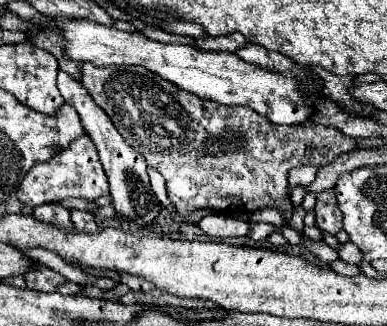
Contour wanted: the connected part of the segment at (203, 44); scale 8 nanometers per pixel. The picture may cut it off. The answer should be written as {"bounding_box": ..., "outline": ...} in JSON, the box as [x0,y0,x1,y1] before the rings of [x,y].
{"bounding_box":[197,32,247,52],"outline":[[[237,32],[227,36],[215,36],[215,38],[197,38],[197,46],[201,50],[221,50],[221,52],[237,52],[239,48],[247,46],[247,38],[239,36]]]}

